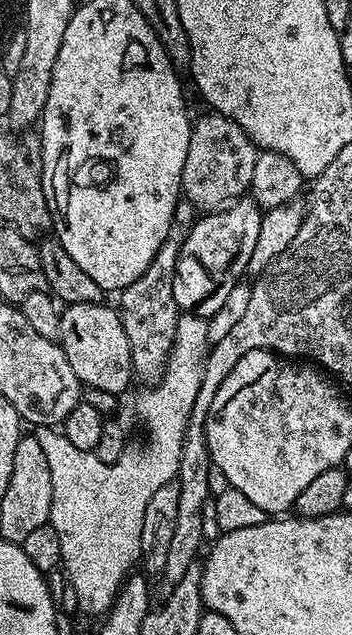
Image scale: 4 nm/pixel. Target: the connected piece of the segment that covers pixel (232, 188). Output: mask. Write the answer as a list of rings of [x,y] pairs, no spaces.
[[[207,113],[193,122],[190,149],[186,149],[186,165],[182,169],[182,195],[200,213],[219,211],[241,198],[251,188],[257,144],[230,117]]]

